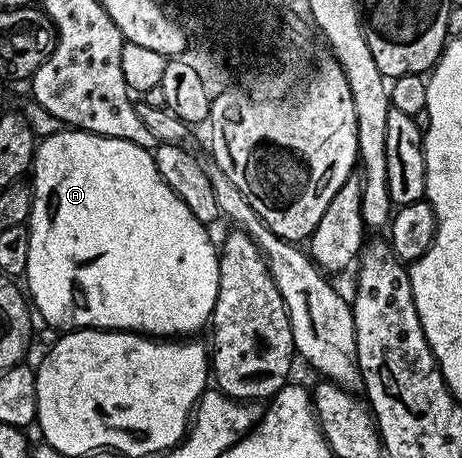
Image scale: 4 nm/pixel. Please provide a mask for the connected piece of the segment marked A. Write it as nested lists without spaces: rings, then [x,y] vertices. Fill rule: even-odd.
[[[60,130],[45,137],[35,147],[32,165],[32,210],[28,227],[30,245],[28,246],[28,266],[24,277],[29,299],[33,307],[58,330],[77,330],[80,328],[104,328],[116,332],[137,332],[151,338],[190,338],[212,320],[216,294],[218,293],[218,257],[216,244],[210,241],[207,225],[198,221],[196,214],[184,206],[182,199],[164,182],[154,161],[154,153],[149,148],[141,148],[127,140],[97,136],[81,130]]]

